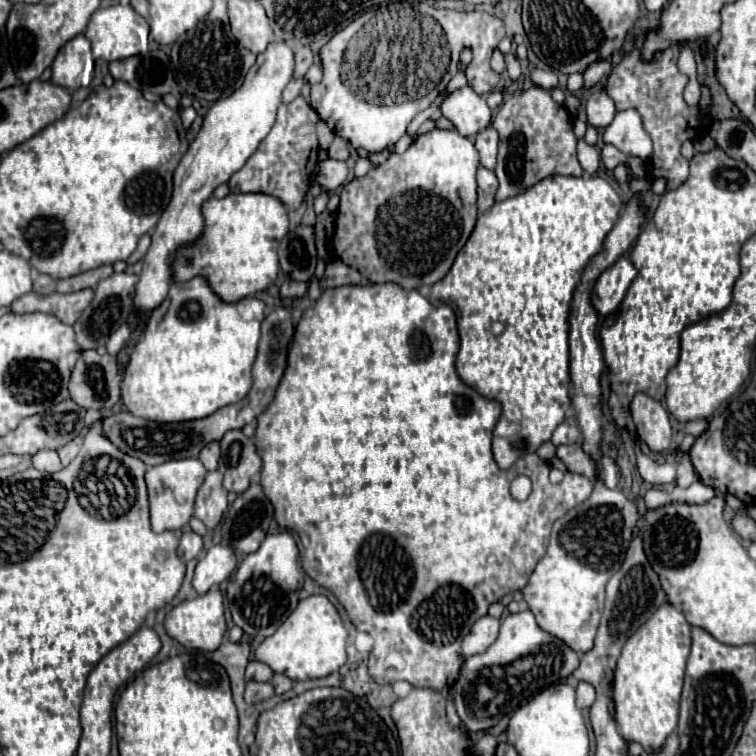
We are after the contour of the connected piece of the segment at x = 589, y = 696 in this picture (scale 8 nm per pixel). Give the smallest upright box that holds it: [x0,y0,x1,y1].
[577,681,595,709]

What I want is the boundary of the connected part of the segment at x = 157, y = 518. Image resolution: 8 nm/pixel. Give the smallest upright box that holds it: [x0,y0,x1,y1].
[145,459,207,533]

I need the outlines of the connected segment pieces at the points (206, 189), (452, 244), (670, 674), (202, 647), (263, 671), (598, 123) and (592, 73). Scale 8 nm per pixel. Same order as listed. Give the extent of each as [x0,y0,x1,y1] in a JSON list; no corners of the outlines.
[[135,41,295,311],[331,129,479,289],[613,603,691,753],[165,587,225,651],[245,661,273,681],[587,91,617,127],[583,61,611,87]]

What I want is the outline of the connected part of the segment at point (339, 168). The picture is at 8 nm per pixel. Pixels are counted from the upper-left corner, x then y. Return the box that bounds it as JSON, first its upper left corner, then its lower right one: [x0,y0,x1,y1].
[317,159,347,191]

